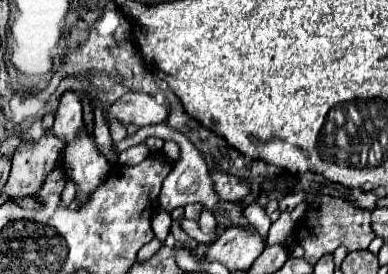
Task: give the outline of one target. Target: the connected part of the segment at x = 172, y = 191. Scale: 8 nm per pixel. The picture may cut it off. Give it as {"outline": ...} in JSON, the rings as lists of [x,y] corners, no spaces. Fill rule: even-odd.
{"outline":[[[163,122],[163,124],[143,126],[143,128],[137,130],[137,134],[127,136],[127,138],[121,140],[121,142],[113,142],[113,148],[115,148],[115,152],[119,154],[119,152],[127,150],[129,146],[135,146],[135,144],[145,142],[149,136],[157,136],[157,138],[165,138],[165,140],[175,140],[175,142],[179,144],[179,148],[181,148],[181,158],[185,158],[185,166],[173,168],[173,170],[169,172],[169,176],[163,180],[161,194],[159,194],[159,206],[161,206],[163,210],[171,212],[171,210],[177,208],[177,206],[187,206],[187,204],[191,204],[191,202],[199,202],[199,204],[207,206],[207,208],[213,212],[213,210],[215,210],[215,208],[213,208],[213,206],[215,206],[215,192],[213,192],[213,188],[211,188],[209,168],[207,168],[207,164],[205,164],[201,152],[191,144],[191,140],[189,140],[185,134],[181,134],[179,130],[171,128],[167,122]]]}

